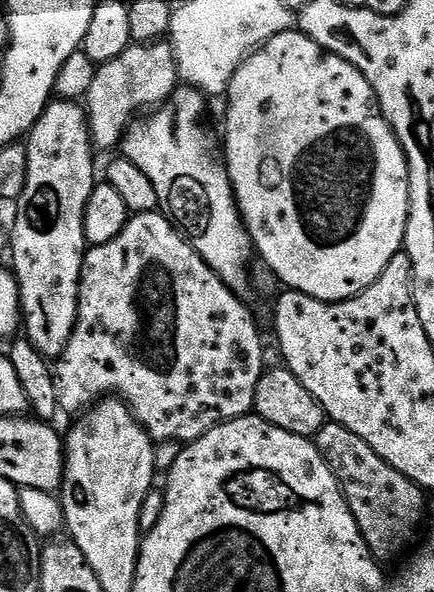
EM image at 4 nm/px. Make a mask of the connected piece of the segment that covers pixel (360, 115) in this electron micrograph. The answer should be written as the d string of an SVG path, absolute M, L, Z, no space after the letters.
M289 30L278 34L274 38L270 38L270 42L266 42L257 48L252 55L247 56L242 62L242 66L238 66L238 70L234 74L234 78L230 82L226 93L226 101L228 100L228 113L224 116L224 156L223 163L228 170L228 180L232 184L232 194L236 198L236 206L240 210L241 216L244 217L244 228L248 231L248 236L252 240L252 247L257 257L264 259L264 264L269 273L277 281L284 283L285 289L301 292L310 298L318 298L327 304L336 304L339 300L349 300L354 298L360 292L364 292L372 285L381 274L386 270L386 266L390 262L390 258L394 258L394 254L404 248L404 235L408 229L408 159L404 157L404 147L398 142L398 138L392 133L392 127L388 125L388 120L380 112L380 105L376 103L376 95L370 86L370 82L366 82L366 78L354 66L350 66L350 62L346 62L341 56L335 56L333 52L326 51L322 46L318 46L318 42L314 42L306 34L302 34L299 30Z

